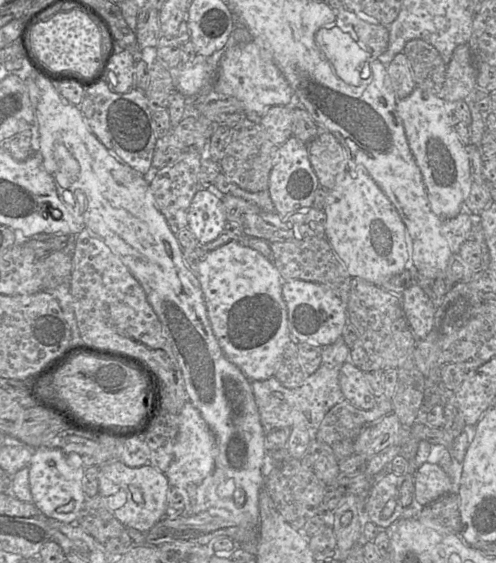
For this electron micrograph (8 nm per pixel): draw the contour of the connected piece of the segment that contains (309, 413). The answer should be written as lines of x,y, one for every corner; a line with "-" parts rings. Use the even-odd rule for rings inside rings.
342,338
322,348
322,361
318,370
306,377
298,388
284,387
275,376
251,381
260,422
265,432
283,427
303,427
315,431
329,410
344,399
339,375
341,367
349,360
351,350

